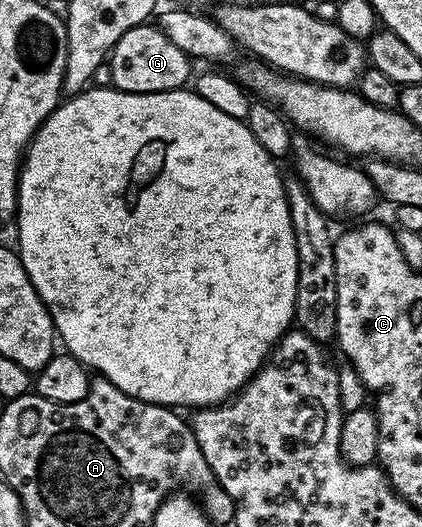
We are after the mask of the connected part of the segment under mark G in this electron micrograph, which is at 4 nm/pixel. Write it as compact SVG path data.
M145 22L126 30L126 34L122 34L122 38L118 38L106 63L112 79L111 87L117 88L120 92L137 92L138 94L174 92L183 89L187 85L184 83L187 82L188 75L190 75L189 80L193 75L192 65L194 65L190 57L180 50L159 26L152 22Z

